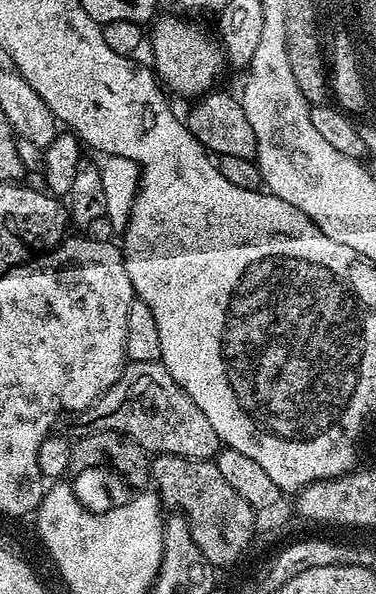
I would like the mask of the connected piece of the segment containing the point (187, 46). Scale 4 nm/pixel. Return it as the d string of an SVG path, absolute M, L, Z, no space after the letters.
M167 16L153 28L149 38L153 50L153 70L164 87L172 93L193 100L214 89L219 76L227 70L220 43L195 24Z

